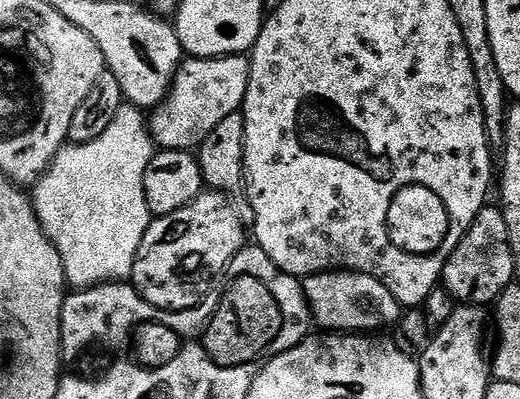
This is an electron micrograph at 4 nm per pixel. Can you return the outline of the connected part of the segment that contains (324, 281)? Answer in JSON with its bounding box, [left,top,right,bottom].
[303,271,403,331]

